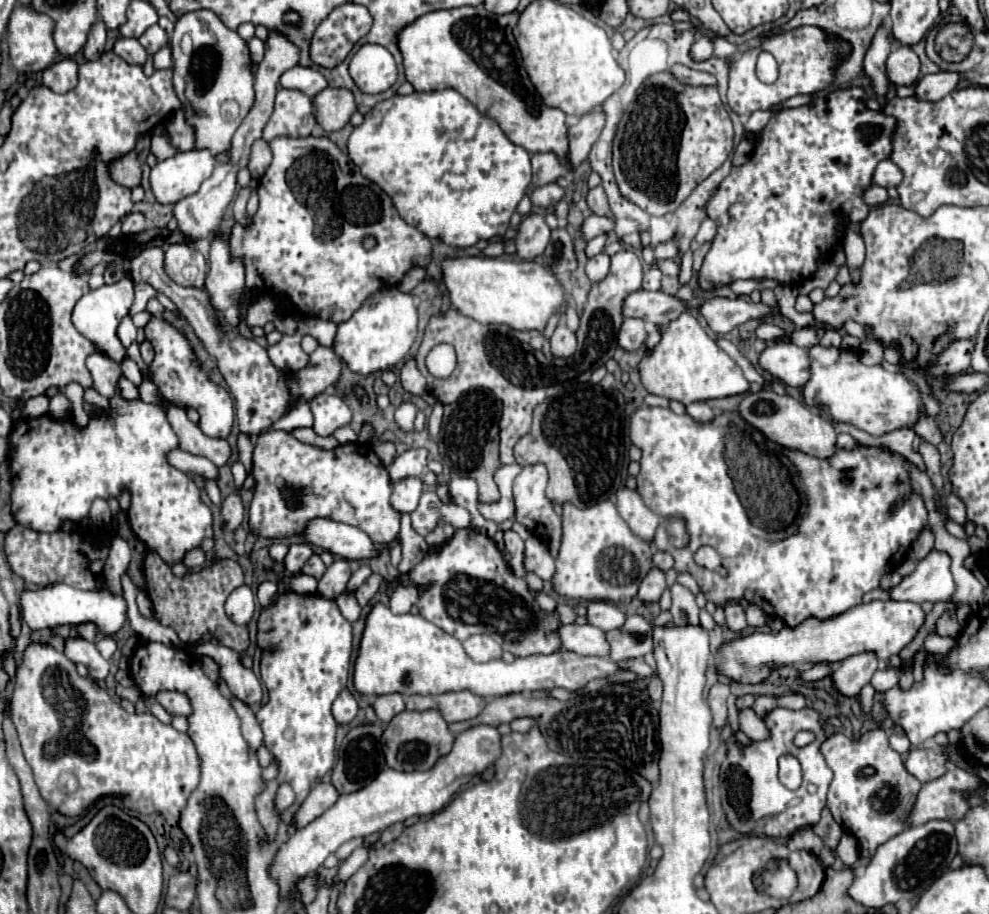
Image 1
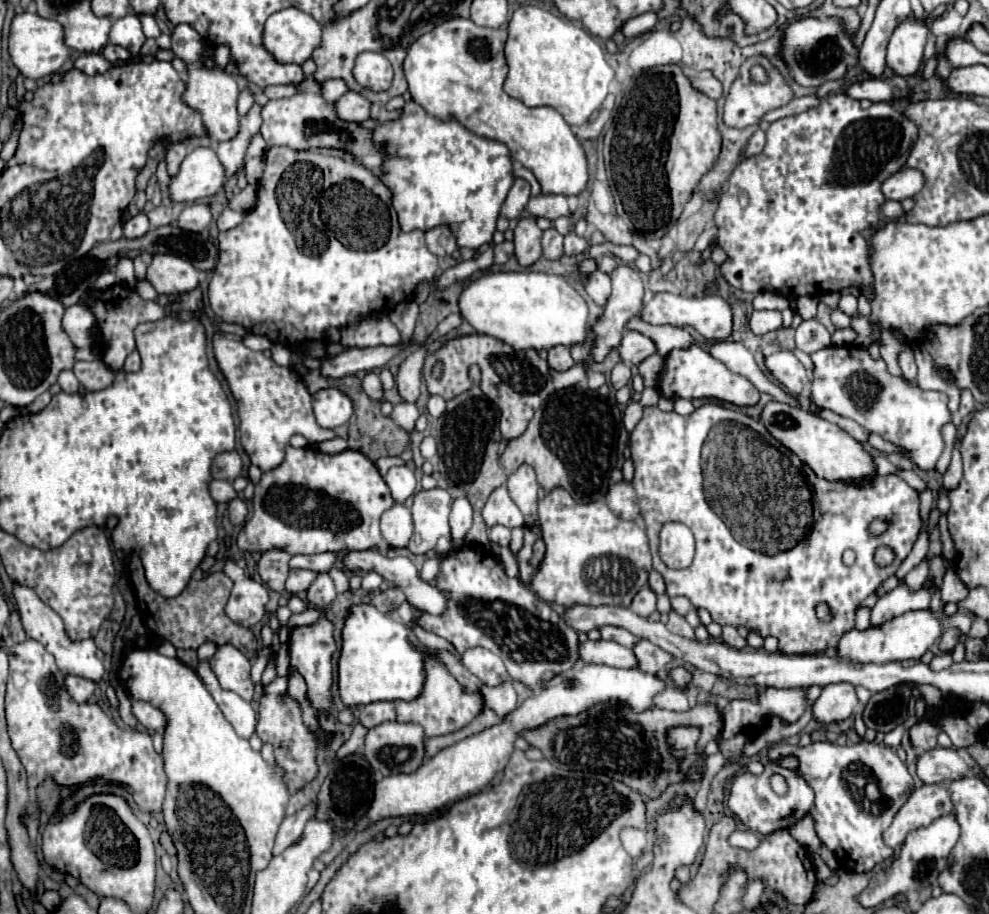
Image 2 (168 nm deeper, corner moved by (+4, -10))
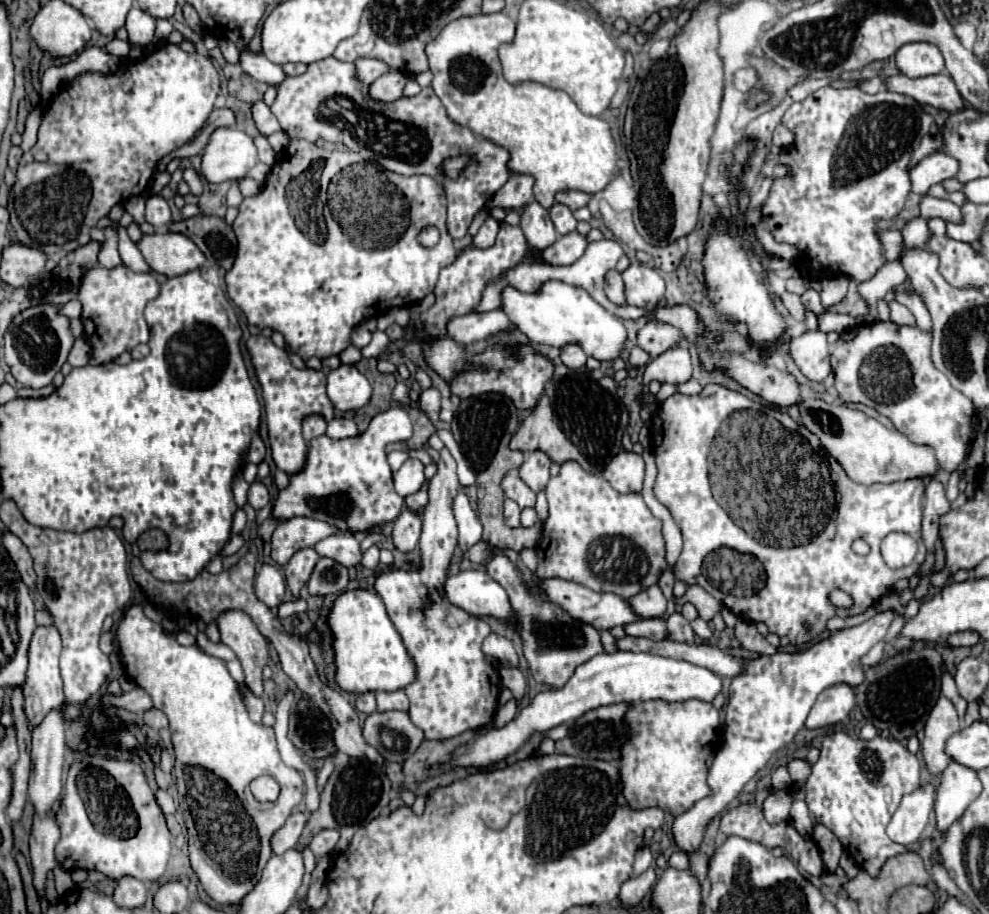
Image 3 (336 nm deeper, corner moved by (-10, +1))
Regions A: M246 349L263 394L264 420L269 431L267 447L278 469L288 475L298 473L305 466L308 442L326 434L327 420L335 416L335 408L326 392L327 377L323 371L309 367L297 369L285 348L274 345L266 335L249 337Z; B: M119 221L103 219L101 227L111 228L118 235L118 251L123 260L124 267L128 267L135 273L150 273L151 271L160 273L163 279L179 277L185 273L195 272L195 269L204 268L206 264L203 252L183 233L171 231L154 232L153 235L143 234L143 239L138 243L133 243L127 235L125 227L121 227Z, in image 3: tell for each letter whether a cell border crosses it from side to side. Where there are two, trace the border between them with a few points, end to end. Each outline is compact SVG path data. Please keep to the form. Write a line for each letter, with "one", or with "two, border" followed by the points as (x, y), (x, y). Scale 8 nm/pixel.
A: two, border (327, 419), (322, 415), (311, 414), (302, 422), (301, 433), (307, 442)
B: two, border (136, 243), (138, 251), (152, 270)

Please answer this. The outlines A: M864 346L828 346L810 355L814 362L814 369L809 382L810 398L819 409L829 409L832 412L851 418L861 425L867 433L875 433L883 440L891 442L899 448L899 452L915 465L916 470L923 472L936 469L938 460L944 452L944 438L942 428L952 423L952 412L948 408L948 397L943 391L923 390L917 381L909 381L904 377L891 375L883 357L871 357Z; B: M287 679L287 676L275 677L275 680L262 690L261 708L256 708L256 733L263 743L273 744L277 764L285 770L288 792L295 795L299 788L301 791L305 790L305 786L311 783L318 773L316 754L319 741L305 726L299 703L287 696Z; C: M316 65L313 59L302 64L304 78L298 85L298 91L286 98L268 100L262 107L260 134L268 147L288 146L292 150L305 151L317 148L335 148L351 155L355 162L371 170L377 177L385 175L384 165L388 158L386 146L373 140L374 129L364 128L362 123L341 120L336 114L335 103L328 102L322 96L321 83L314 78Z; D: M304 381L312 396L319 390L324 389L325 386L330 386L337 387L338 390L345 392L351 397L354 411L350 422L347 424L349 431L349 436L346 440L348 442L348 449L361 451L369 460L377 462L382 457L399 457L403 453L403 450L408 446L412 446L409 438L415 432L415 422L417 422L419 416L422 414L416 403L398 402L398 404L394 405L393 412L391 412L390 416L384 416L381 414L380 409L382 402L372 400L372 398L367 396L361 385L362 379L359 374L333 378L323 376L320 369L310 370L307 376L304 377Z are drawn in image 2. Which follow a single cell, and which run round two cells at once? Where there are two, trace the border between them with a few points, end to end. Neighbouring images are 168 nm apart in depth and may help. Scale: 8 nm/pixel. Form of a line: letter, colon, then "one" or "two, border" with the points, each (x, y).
A: one
B: one
C: one
D: two, border (389, 417), (400, 426), (411, 434)

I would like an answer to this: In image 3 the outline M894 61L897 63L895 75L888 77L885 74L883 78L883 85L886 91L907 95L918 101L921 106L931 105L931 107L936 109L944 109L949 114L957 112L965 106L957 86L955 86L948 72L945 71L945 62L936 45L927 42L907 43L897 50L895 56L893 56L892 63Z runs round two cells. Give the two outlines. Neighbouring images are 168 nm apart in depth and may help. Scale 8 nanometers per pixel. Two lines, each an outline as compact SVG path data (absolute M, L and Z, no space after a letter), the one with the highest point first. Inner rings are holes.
M927 42L902 45L893 56L892 63L894 61L896 71L912 78L938 75L946 70L939 48Z
M898 71L894 74L891 77L884 75L883 85L886 91L907 95L918 101L921 106L931 105L936 109L944 109L949 114L965 106L957 86L946 71L938 75L917 78L907 77Z

